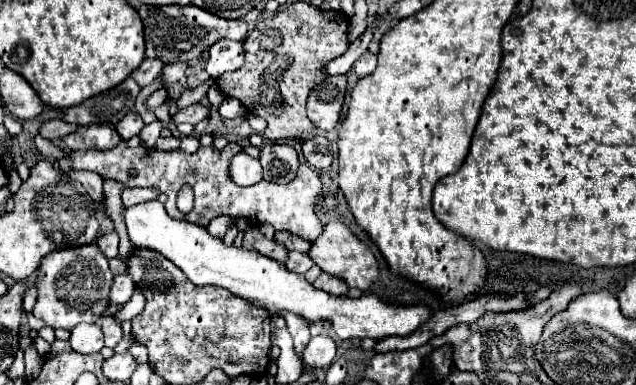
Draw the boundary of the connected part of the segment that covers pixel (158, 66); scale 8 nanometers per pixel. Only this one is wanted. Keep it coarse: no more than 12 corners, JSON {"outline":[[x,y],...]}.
{"outline":[[145,59],[131,77],[149,85],[163,69],[161,59]]}

